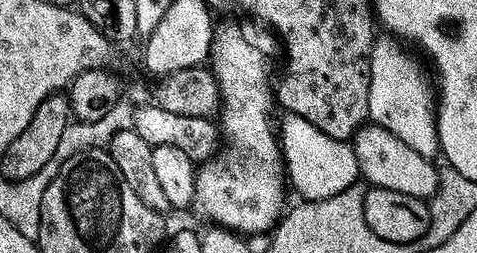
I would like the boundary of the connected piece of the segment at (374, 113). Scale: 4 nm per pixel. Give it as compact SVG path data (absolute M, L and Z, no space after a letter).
M378 38L374 42L371 53L369 119L390 130L425 159L432 160L439 151L434 84L430 76L429 79L425 76L420 61L411 52L404 51L396 38L385 38L389 39Z

